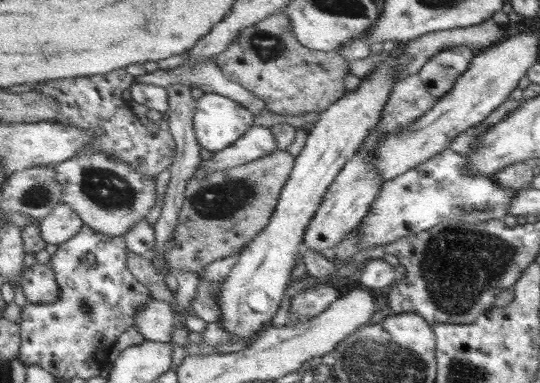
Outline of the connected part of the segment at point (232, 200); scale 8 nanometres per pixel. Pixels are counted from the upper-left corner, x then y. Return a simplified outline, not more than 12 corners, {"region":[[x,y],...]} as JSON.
{"region":[[296,158],[202,164],[166,254],[200,272],[272,222]]}

